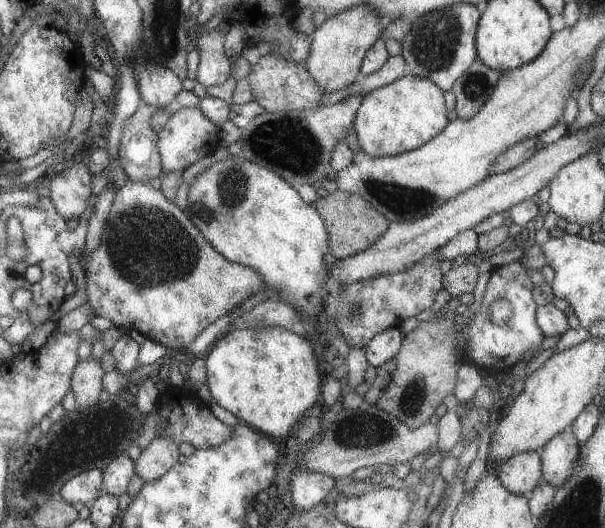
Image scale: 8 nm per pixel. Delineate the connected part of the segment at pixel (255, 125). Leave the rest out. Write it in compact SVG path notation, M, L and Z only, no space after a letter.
M274 53L261 56L250 67L248 82L254 100L265 110L242 129L241 155L254 164L273 170L298 189L302 185L318 186L331 177L331 154L338 141L344 141L353 126L363 94L352 93L338 103L318 108L326 93L310 76L304 63L278 58Z

